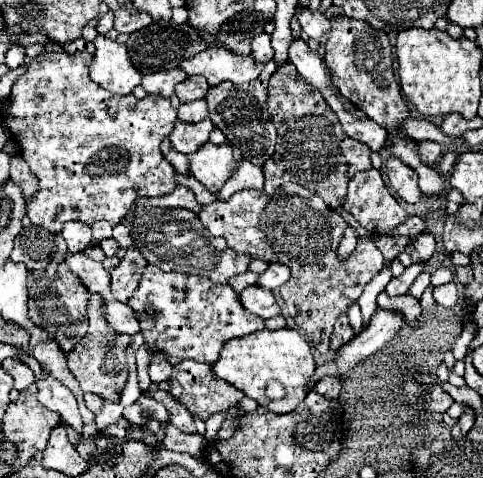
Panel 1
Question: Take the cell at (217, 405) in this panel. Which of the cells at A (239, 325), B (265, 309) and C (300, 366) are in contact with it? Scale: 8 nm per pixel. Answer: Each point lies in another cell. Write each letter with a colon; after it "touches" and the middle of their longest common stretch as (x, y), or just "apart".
A: touches (193, 359)
B: apart
C: touches (225, 381)

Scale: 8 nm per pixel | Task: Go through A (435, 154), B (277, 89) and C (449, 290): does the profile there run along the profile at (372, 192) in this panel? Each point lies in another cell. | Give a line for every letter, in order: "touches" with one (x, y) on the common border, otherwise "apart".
A: apart
B: touches (350, 180)
C: apart

